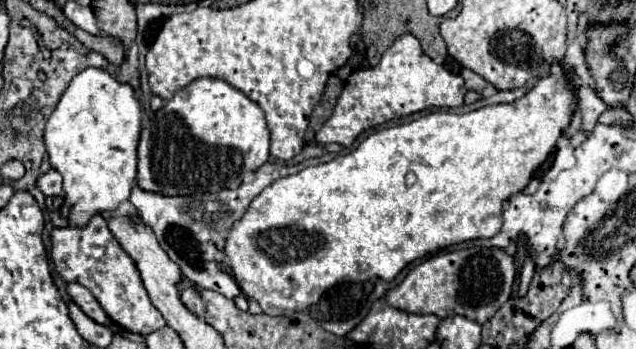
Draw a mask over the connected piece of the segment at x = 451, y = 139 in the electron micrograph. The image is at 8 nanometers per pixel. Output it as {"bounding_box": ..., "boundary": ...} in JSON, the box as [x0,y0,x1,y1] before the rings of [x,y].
{"bounding_box":[226,62,578,316],"boundary":[[[552,62],[548,76],[542,76],[534,82],[534,86],[530,88],[530,92],[526,92],[522,98],[510,102],[510,104],[494,104],[494,106],[484,106],[478,108],[474,112],[468,114],[452,114],[452,112],[432,112],[426,114],[414,122],[408,124],[400,124],[400,126],[392,126],[392,128],[384,128],[378,130],[374,134],[370,134],[354,152],[346,154],[346,156],[336,156],[332,162],[326,164],[318,164],[318,166],[308,166],[304,170],[300,170],[298,174],[286,176],[276,180],[276,184],[268,186],[260,196],[256,196],[248,208],[248,212],[244,214],[244,218],[234,224],[234,228],[230,230],[230,236],[226,240],[226,256],[228,256],[228,264],[230,270],[238,282],[238,286],[242,288],[244,296],[250,300],[256,300],[262,306],[264,314],[270,316],[288,316],[292,312],[300,312],[310,308],[312,304],[316,304],[320,300],[320,296],[330,290],[336,284],[342,282],[364,282],[370,280],[372,276],[378,276],[382,280],[394,280],[396,274],[408,266],[410,262],[414,262],[416,258],[422,258],[426,254],[438,252],[442,248],[448,248],[452,244],[460,244],[466,240],[476,240],[476,238],[492,238],[500,232],[504,218],[502,218],[502,206],[504,202],[522,192],[530,178],[534,176],[534,172],[546,162],[546,158],[554,152],[556,142],[564,136],[564,130],[568,128],[572,114],[576,110],[578,104],[578,96],[576,96],[576,84],[570,78],[572,70],[566,70],[562,62]]]}

